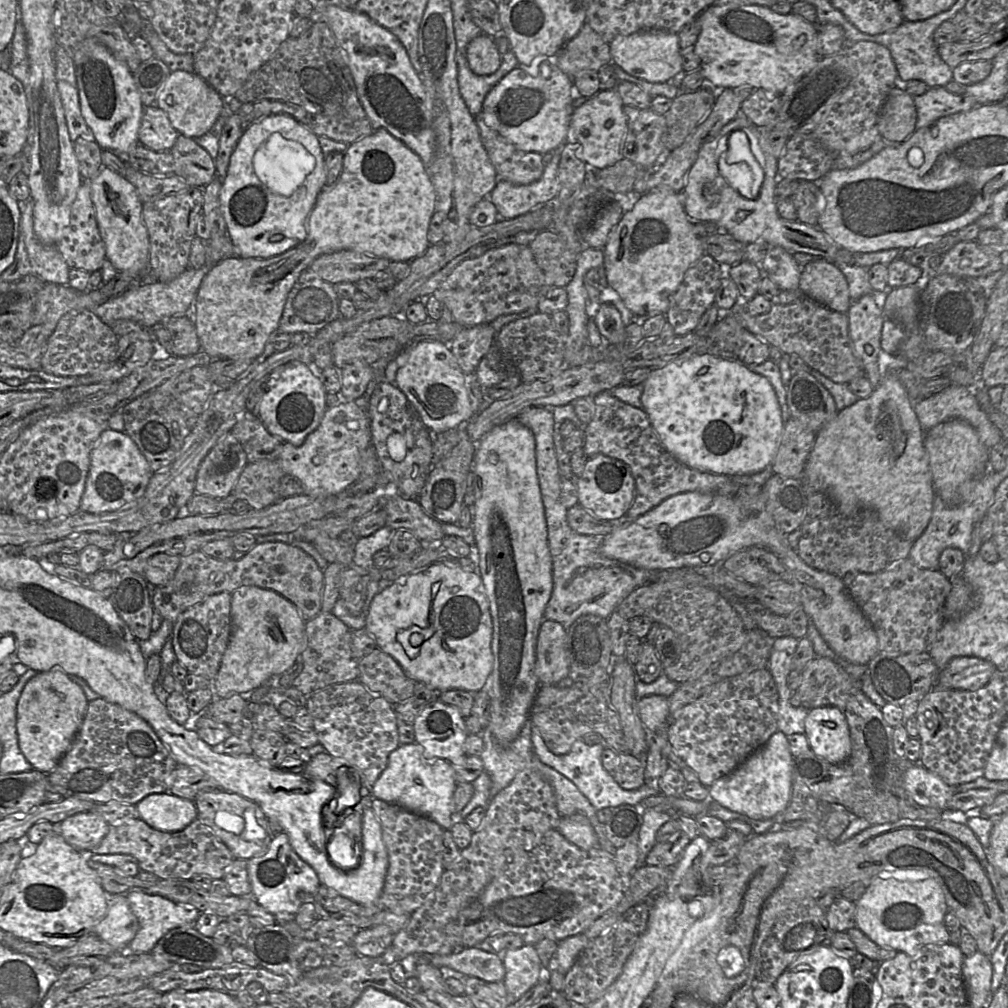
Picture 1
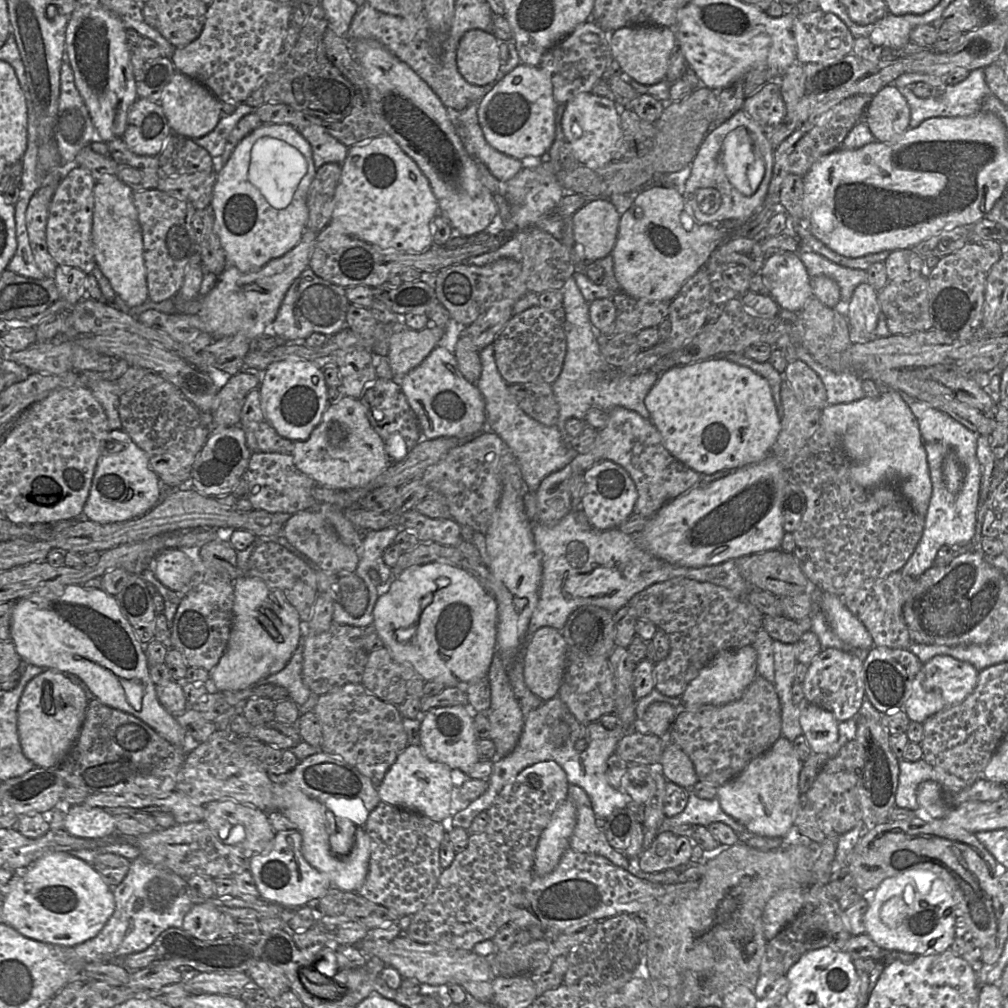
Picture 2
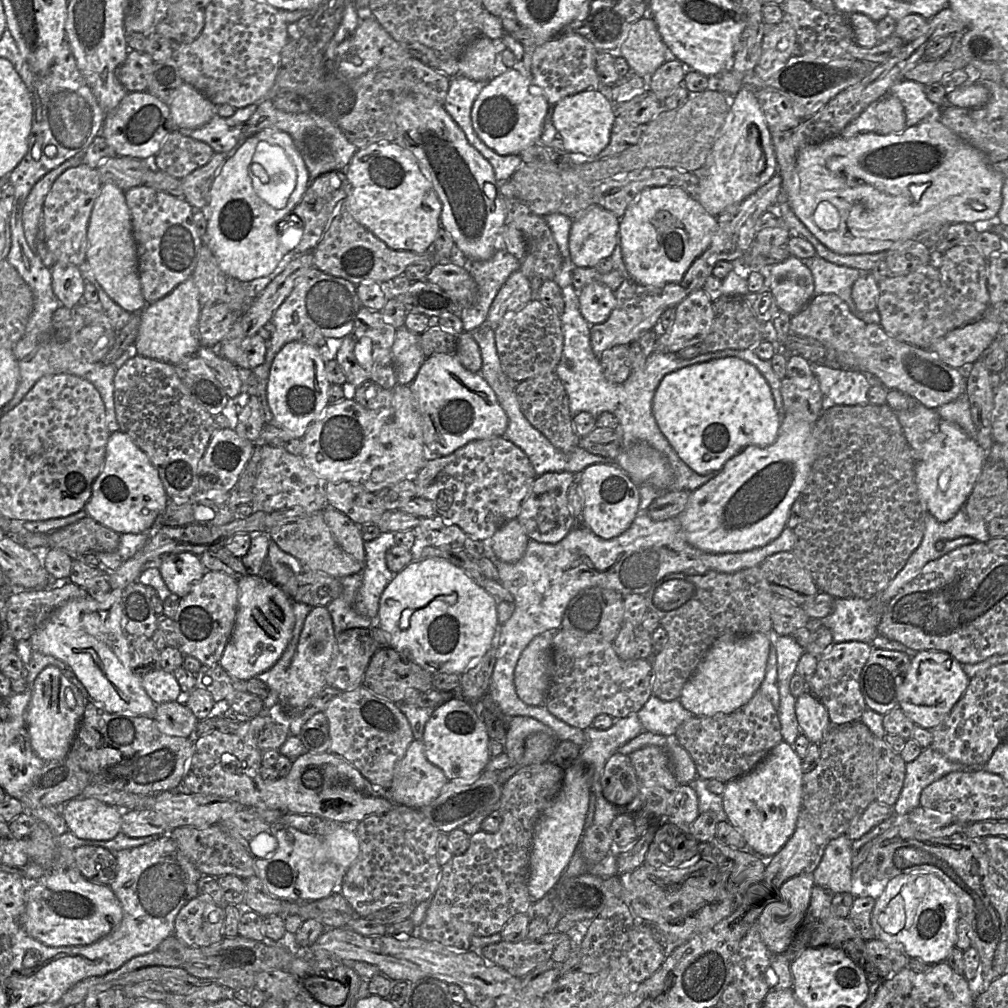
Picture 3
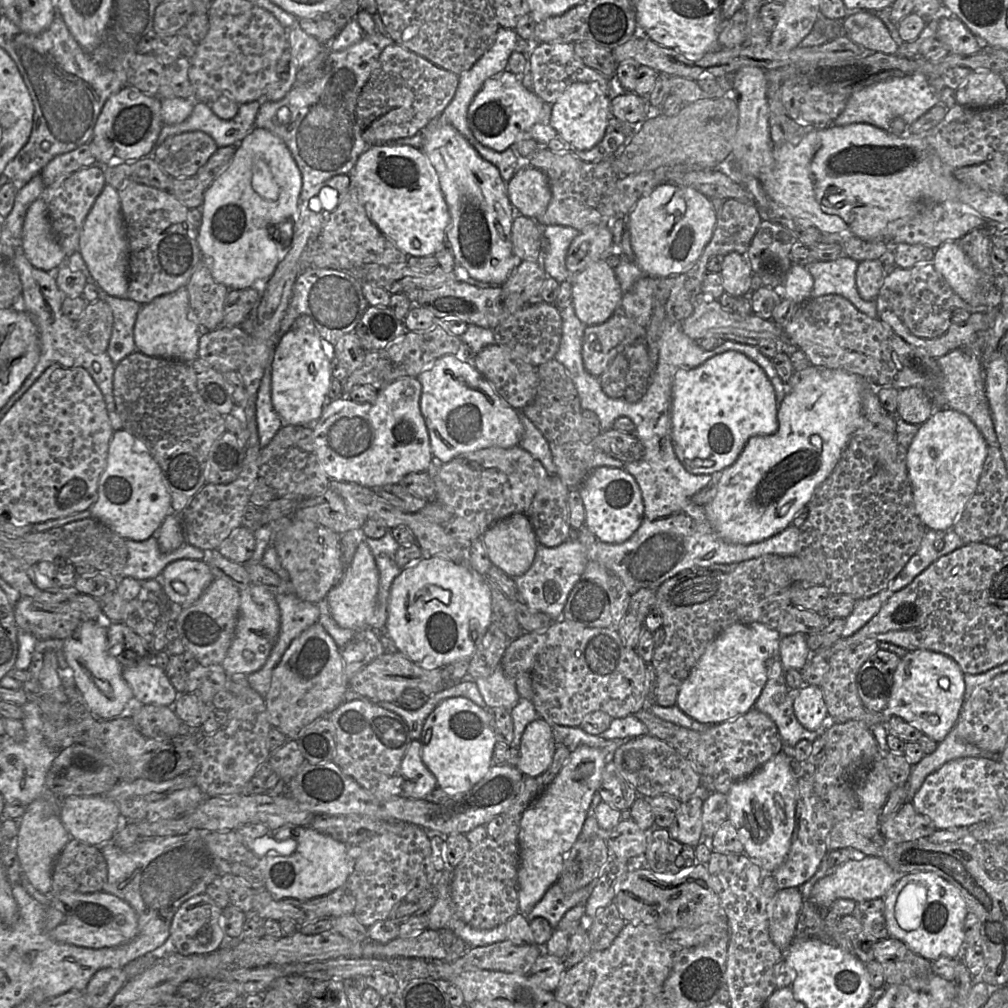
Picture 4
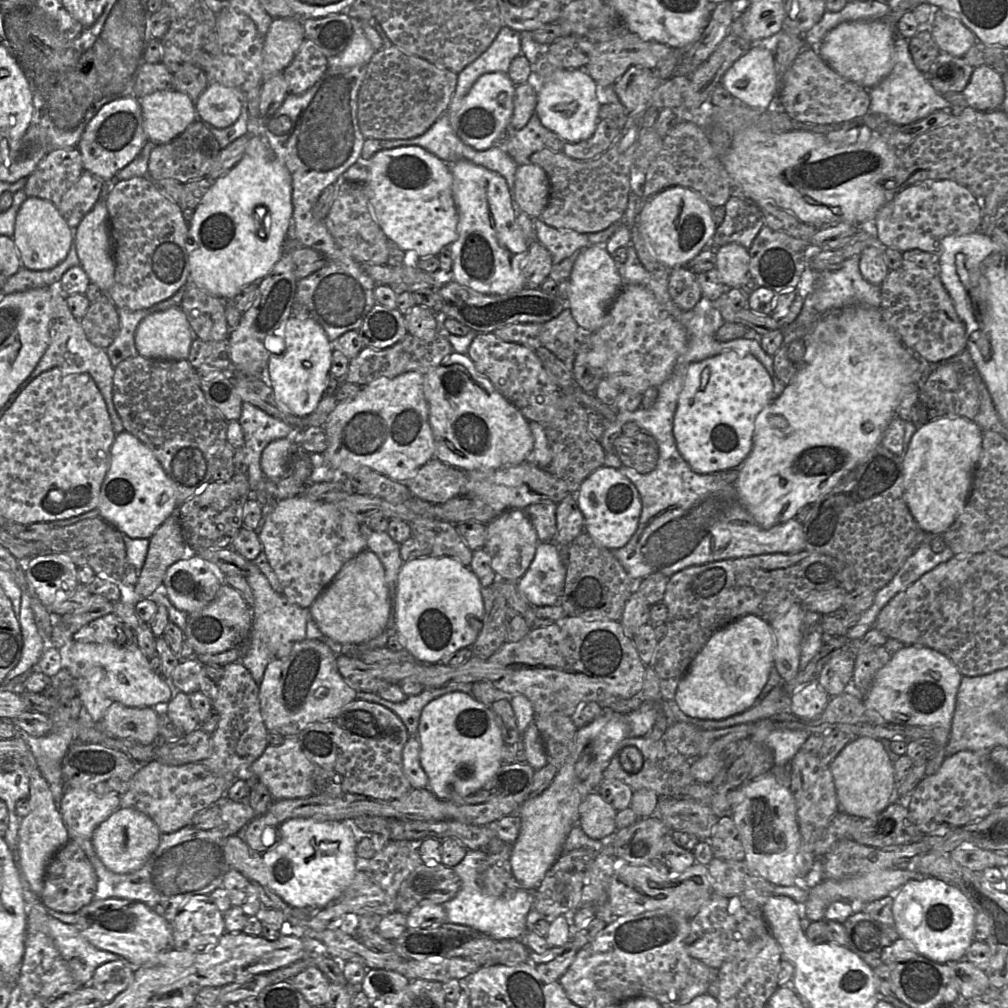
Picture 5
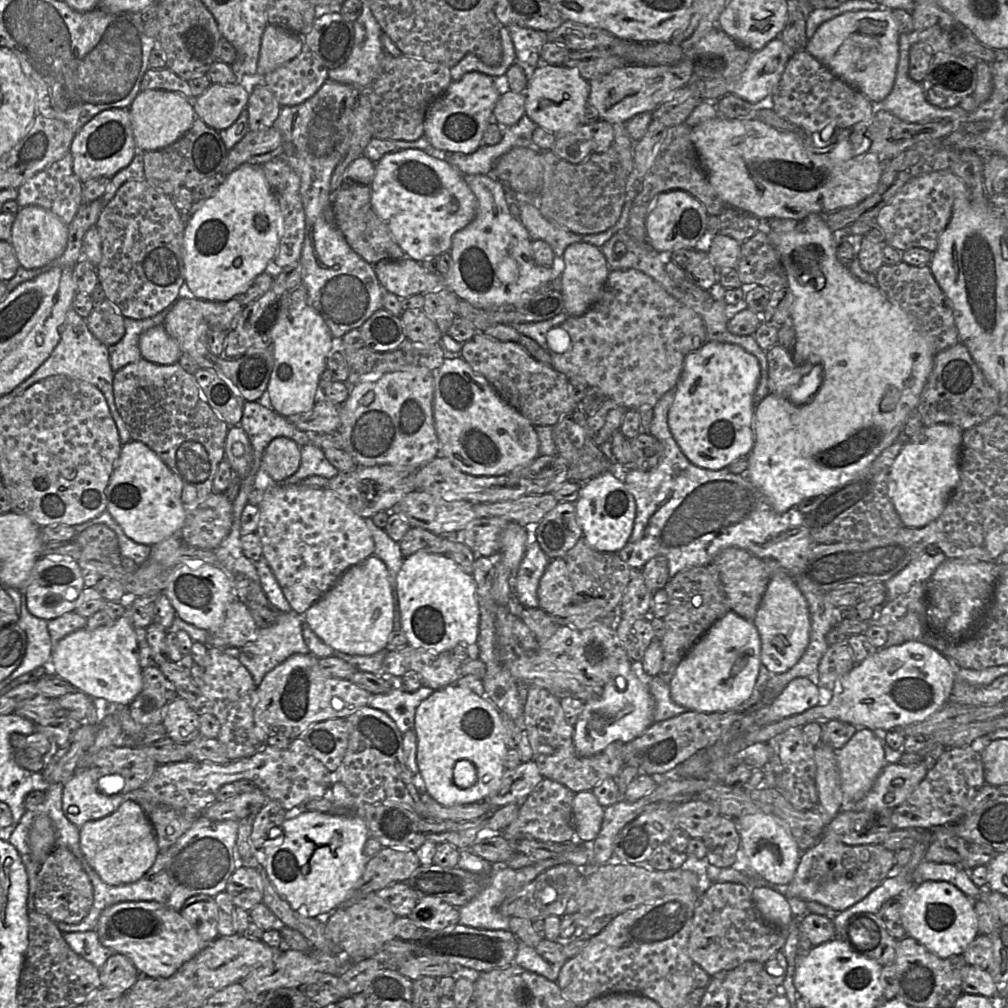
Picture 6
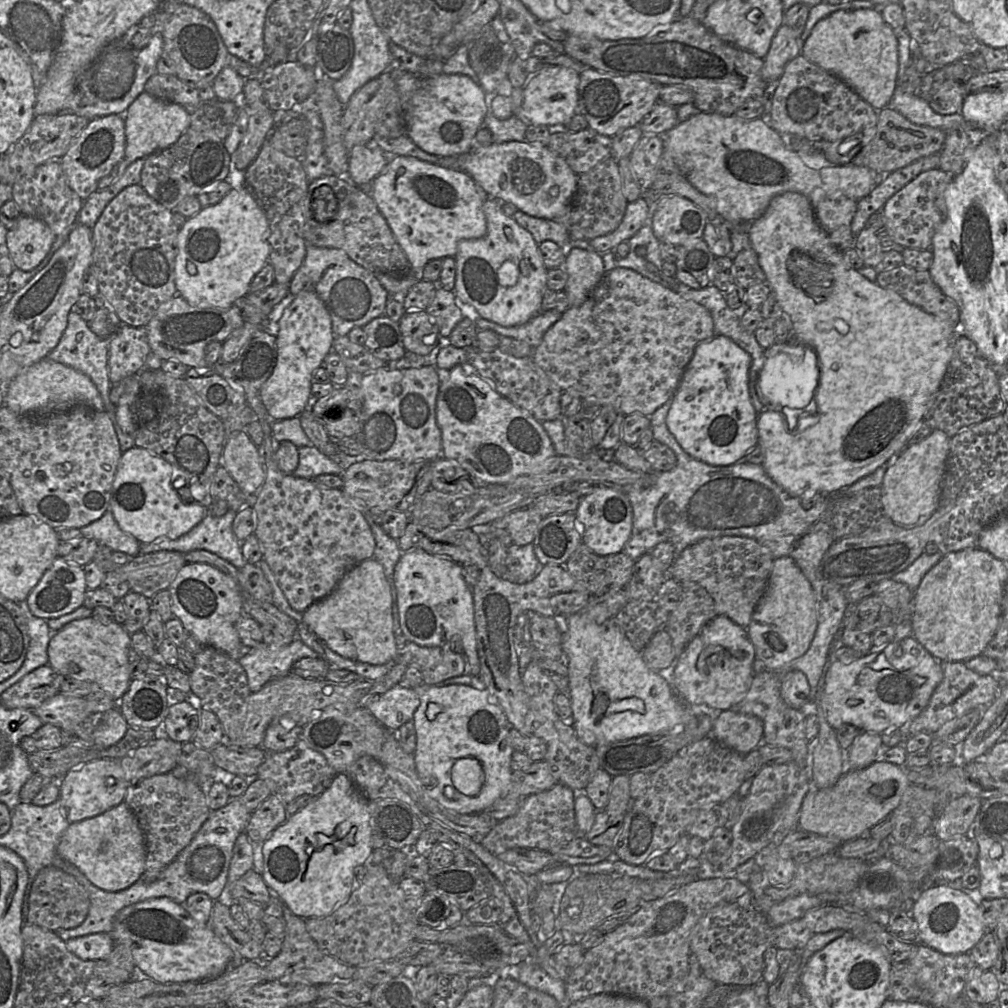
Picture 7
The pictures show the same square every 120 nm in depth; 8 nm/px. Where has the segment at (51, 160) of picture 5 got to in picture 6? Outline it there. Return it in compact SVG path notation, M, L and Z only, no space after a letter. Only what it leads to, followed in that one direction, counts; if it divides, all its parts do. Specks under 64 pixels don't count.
M69 152L60 160L51 163L26 180L17 189L18 196L16 202L20 208L28 205L40 206L57 215L63 223L68 225L83 204L82 184L83 182L73 171L73 158Z

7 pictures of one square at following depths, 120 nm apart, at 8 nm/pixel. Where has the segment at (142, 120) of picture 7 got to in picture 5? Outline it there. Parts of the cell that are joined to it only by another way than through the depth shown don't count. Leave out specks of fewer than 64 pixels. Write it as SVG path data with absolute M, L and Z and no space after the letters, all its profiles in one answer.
M162 90L138 98L148 141L161 145L172 141L197 120L195 102L177 90Z

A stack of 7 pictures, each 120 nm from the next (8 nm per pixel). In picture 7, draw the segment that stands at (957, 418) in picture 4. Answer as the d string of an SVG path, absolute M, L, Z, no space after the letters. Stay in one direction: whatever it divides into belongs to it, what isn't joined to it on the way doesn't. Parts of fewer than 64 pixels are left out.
M932 430L922 441L907 445L893 465L885 471L881 488L884 516L895 524L912 528L927 521L936 510L950 438L941 430Z

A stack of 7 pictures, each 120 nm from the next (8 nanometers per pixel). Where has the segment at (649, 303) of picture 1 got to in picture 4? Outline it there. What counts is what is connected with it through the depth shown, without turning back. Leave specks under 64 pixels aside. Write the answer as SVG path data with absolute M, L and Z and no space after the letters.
M663 183L640 198L626 219L634 261L643 275L669 277L687 271L711 239L716 213L711 200L691 187Z

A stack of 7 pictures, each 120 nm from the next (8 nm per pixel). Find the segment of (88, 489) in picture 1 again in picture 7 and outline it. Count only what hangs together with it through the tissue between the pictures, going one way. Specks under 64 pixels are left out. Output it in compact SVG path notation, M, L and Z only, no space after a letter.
M134 446L122 452L110 500L110 508L119 527L124 532L131 534L142 544L152 543L158 539L177 539L199 524L208 514L208 508L198 502L203 500L204 490L201 485L187 485L195 501L184 500L178 494L177 489L174 488L174 482L177 478L185 478L185 473L147 449Z

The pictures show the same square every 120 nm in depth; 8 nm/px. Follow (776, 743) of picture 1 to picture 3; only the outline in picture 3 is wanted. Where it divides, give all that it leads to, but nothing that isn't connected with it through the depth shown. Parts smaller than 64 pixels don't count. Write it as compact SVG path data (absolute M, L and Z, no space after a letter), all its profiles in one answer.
M785 741L776 745L751 771L725 783L723 807L729 821L750 847L764 858L775 855L793 835L802 808L802 759Z

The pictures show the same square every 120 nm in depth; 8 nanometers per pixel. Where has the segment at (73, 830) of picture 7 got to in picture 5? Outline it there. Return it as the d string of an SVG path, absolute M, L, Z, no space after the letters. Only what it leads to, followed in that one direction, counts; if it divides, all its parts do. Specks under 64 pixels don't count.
M118 808L94 831L92 844L104 866L118 874L141 869L160 843L162 833L157 824L146 814L134 808Z

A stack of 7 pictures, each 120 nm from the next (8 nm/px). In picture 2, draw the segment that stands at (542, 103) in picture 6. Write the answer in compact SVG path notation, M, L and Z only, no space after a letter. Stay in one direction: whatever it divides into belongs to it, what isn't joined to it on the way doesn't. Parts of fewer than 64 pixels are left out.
M582 92L565 104L561 120L566 141L580 164L597 169L613 161L620 137L620 107L615 101L592 92Z

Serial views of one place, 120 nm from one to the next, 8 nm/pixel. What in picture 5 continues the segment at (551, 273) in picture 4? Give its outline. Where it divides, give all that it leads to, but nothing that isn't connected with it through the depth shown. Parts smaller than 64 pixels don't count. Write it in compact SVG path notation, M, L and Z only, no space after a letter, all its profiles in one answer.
M534 219L537 241L540 242L551 254L553 265L560 263L565 258L576 254L590 245L587 234L574 230L551 227Z

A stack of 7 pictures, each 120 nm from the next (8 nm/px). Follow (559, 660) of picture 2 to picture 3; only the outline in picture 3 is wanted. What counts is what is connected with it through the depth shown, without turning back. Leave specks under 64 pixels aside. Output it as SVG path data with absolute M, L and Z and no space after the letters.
M552 634L534 637L517 662L514 685L518 697L526 704L537 706L545 701L552 665Z

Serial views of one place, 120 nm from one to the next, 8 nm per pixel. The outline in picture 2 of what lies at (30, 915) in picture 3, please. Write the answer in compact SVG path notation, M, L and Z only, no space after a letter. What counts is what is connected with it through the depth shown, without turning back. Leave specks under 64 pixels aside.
M48 852L25 870L13 870L14 875L4 889L3 922L23 936L60 946L74 947L96 937L115 911L113 888L95 870L93 865L74 857L69 852Z

